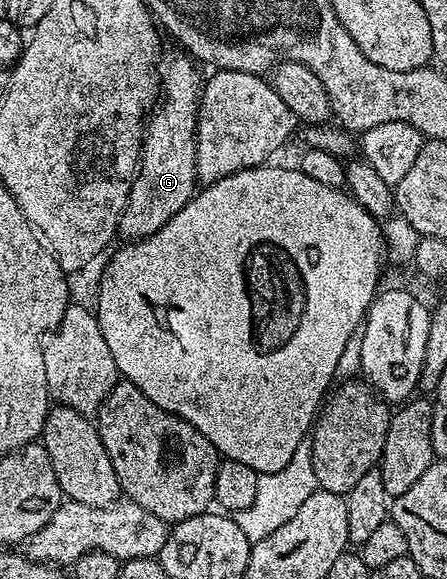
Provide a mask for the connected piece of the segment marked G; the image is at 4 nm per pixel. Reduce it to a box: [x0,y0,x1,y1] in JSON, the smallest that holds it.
[117,56,203,243]

